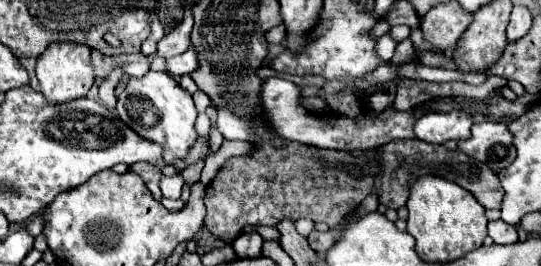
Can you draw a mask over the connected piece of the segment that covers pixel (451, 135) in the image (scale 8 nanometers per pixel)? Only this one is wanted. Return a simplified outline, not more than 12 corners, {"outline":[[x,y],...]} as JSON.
{"outline":[[460,110],[424,114],[414,124],[422,142],[466,140],[472,120]]}

